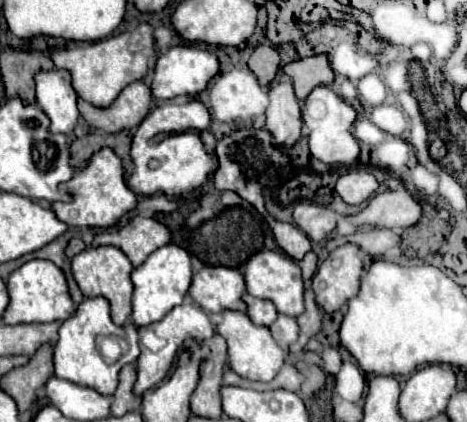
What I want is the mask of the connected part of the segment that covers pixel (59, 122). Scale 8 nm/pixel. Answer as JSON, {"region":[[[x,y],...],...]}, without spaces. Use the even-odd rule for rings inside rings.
{"region":[[[39,71],[37,81],[37,105],[49,117],[51,133],[71,135],[79,123],[77,93],[71,87],[69,71]]]}

